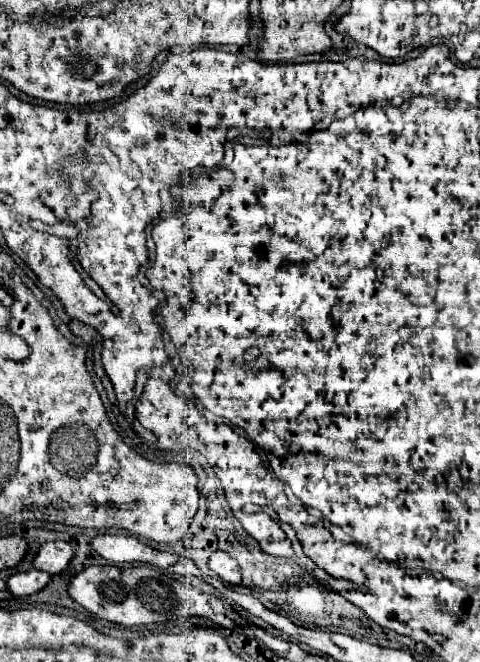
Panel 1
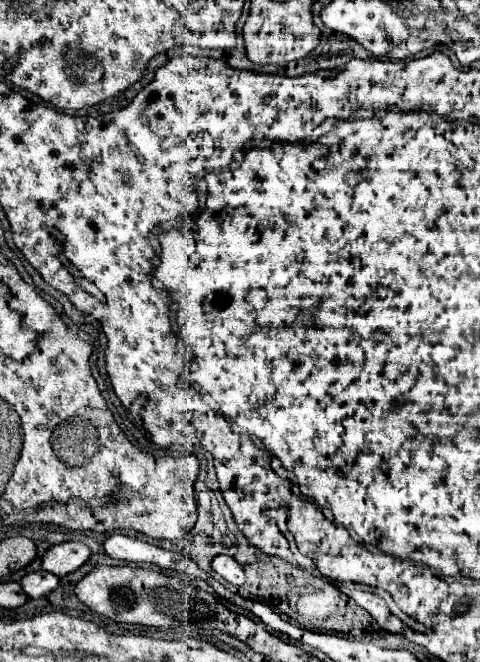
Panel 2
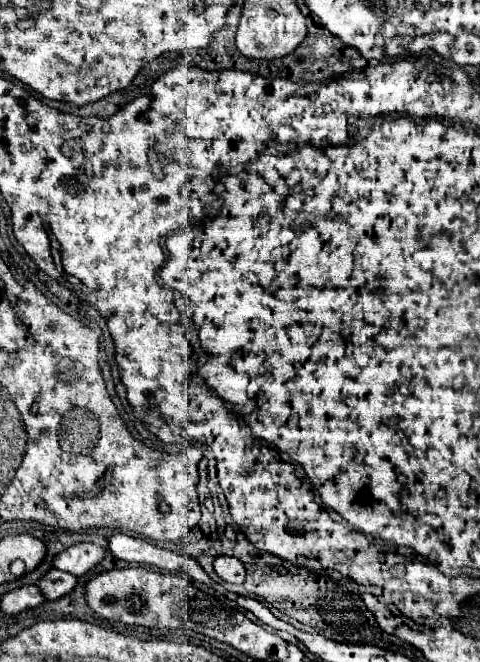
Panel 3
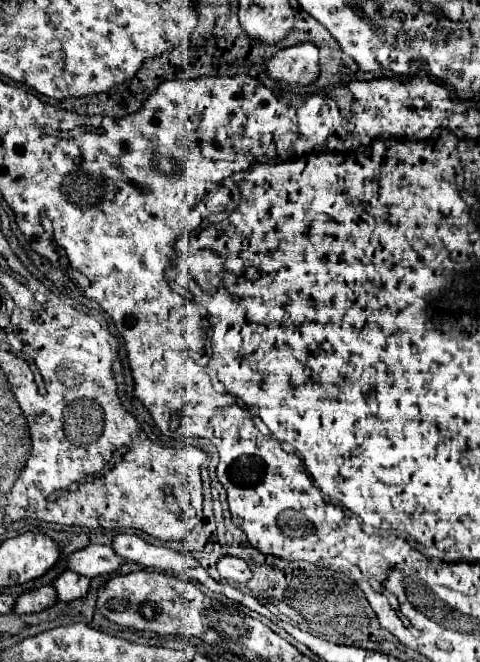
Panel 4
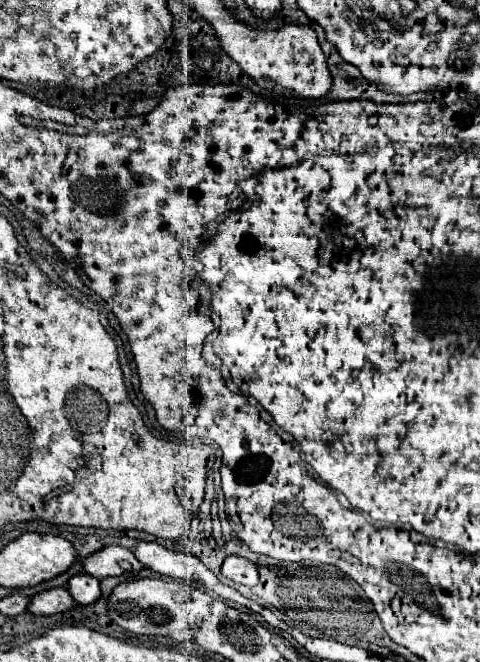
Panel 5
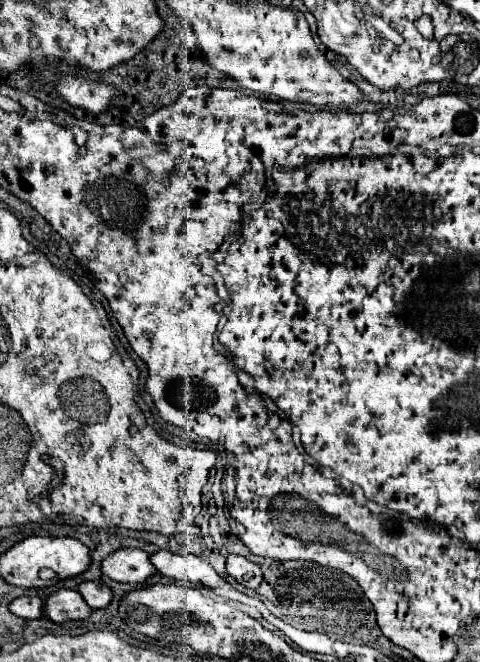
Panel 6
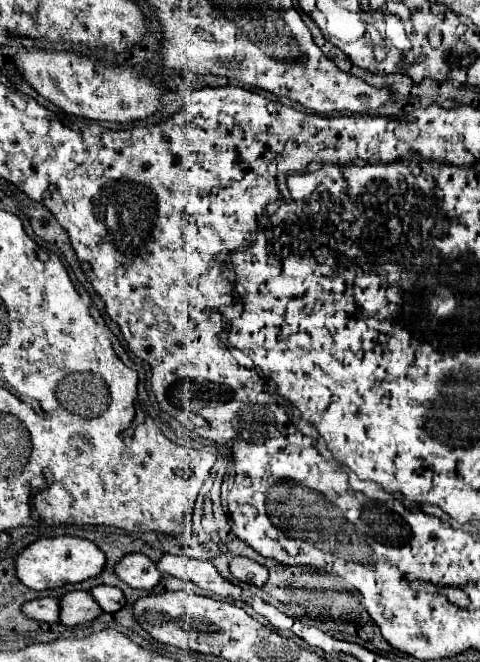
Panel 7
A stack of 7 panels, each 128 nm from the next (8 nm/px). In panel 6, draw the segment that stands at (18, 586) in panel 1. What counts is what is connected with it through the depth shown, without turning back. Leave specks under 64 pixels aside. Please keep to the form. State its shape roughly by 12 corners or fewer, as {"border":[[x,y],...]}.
{"border":[[82,582],[80,596],[92,608],[104,608],[112,592],[102,582]]}

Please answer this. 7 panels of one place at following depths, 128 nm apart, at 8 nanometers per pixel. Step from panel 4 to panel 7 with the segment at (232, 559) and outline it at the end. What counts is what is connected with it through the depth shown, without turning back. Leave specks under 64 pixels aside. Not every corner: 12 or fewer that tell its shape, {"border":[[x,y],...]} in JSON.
{"border":[[244,556],[230,562],[235,584],[262,588],[268,570]]}

